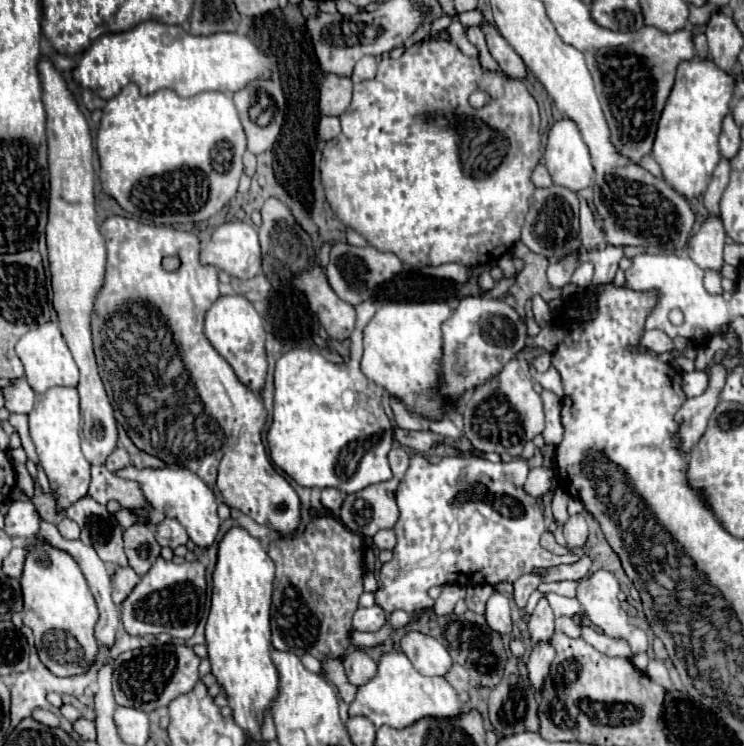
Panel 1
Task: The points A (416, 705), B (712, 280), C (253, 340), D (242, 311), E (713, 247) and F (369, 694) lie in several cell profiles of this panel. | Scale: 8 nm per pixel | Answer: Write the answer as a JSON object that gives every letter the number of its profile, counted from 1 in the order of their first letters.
{"A":1,"B":2,"C":3,"D":3,"E":4,"F":1}

